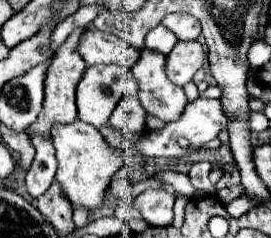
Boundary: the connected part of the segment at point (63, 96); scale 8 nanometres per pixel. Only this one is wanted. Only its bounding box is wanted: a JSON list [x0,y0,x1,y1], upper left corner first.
[26,28,86,138]

